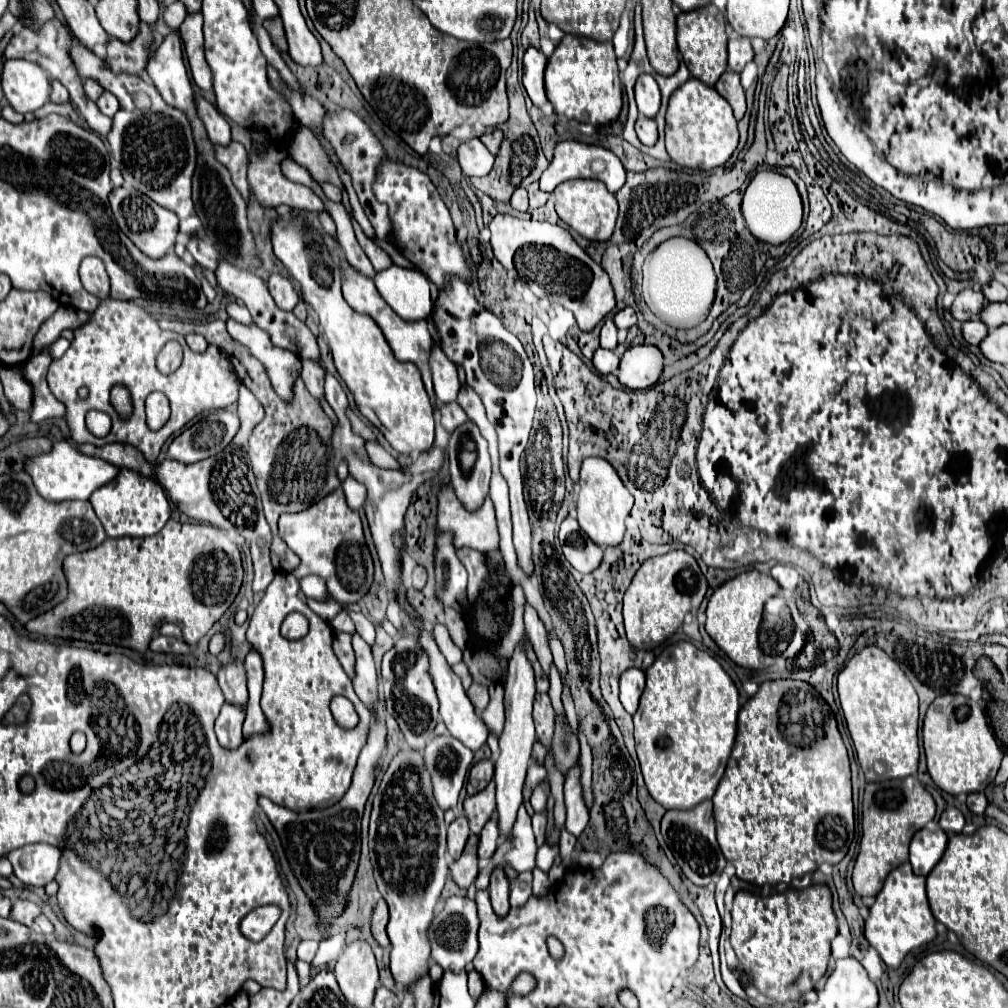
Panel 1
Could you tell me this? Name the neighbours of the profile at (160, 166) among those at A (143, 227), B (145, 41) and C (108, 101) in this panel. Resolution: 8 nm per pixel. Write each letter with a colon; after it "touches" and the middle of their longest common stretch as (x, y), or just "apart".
A: touches (156, 203)
B: touches (120, 73)
C: touches (116, 99)

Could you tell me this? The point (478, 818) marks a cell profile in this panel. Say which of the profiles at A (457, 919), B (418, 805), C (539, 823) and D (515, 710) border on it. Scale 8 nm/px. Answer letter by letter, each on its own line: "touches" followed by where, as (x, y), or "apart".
A: apart
B: apart
C: apart
D: touches (495, 796)

